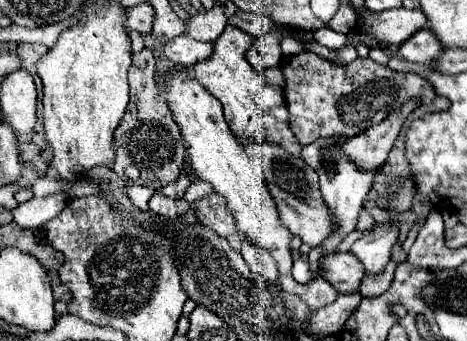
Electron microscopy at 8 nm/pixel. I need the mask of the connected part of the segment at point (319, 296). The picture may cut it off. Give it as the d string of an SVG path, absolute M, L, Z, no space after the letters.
M178 70L172 72L172 76L168 76L164 80L164 84L160 86L160 94L162 98L168 102L174 122L180 126L184 142L186 142L186 156L188 156L188 164L192 166L194 174L204 180L210 182L214 192L226 198L226 206L230 208L234 222L238 226L238 230L242 234L246 234L256 246L266 248L274 262L278 264L278 272L280 272L280 286L286 292L292 292L300 298L304 298L304 302L308 302L310 310L318 310L328 306L332 300L336 300L338 292L335 288L323 278L315 278L307 284L294 282L292 278L292 256L290 256L290 240L292 234L290 230L280 222L280 214L276 208L276 202L264 182L264 174L262 170L254 170L250 158L244 154L242 144L234 138L234 134L230 132L224 116L222 116L222 106L220 102L208 94L194 78L192 74Z

